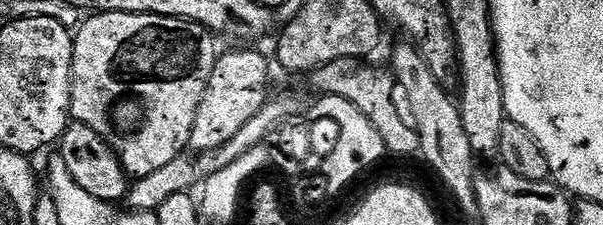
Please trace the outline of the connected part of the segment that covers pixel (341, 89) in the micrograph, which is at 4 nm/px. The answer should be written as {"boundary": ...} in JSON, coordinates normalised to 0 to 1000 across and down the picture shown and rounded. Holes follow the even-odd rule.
{"boundary":[[[570,258],[556,267],[549,284],[536,284],[527,311],[517,316],[511,333],[509,360],[527,404],[527,422],[537,427],[554,418],[569,427],[569,444],[582,444],[609,533],[635,604],[635,640],[647,689],[660,684],[672,702],[677,684],[690,689],[698,658],[698,627],[692,582],[680,529],[658,476],[658,453],[652,440],[655,418],[655,351],[643,307],[630,311],[625,293],[610,293],[610,271],[595,258]],[[672,520],[672,524],[670,524]]]}

